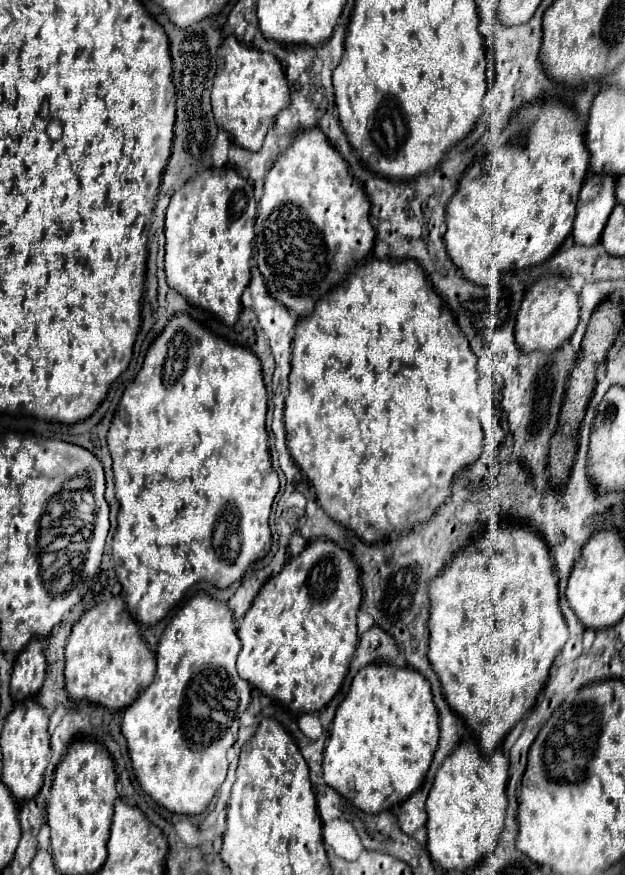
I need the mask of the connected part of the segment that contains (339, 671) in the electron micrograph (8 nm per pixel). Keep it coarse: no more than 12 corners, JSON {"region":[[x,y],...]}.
{"region":[[310,542],[238,624],[238,672],[322,710],[358,646],[358,566]]}

